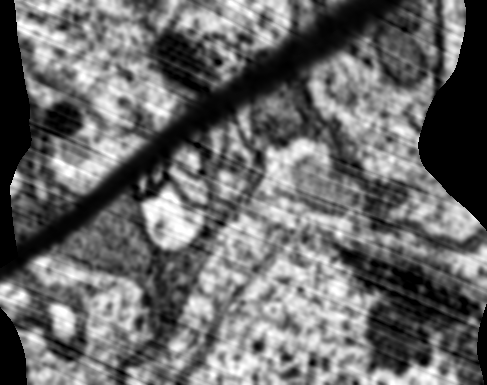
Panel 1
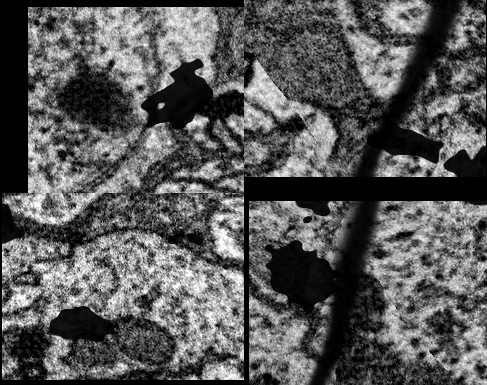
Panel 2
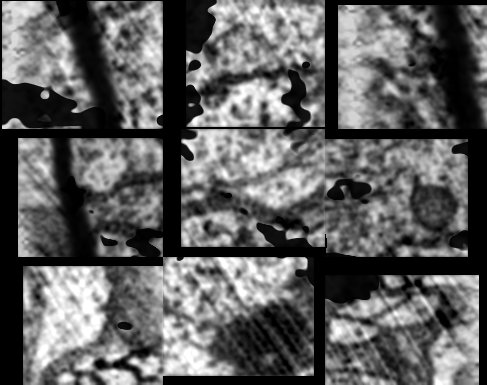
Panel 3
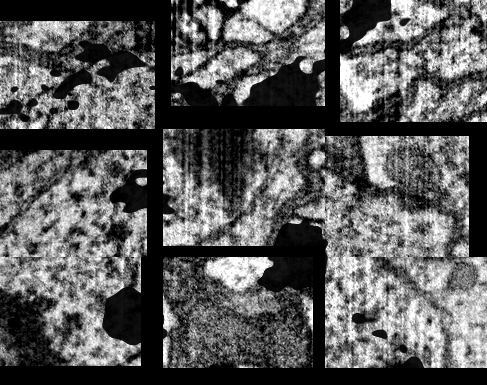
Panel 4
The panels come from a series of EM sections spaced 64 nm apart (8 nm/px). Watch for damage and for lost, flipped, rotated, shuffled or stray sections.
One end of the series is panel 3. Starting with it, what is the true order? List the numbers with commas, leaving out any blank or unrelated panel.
3, 4, 2, 1

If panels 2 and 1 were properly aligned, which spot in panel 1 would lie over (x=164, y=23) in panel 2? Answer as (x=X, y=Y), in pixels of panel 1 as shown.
(x=113, y=141)

